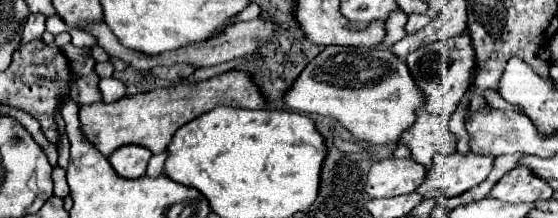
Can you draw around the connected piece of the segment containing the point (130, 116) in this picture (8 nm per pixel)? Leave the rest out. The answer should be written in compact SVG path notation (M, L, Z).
M229 71L197 85L173 85L141 95L129 95L115 103L85 105L79 109L79 119L87 139L105 157L109 157L117 147L129 143L143 145L155 155L167 149L169 141L181 125L193 121L197 115L203 115L217 105L241 105L245 109L263 109L265 97L261 97L261 89L257 89L257 85L249 81L249 73Z

